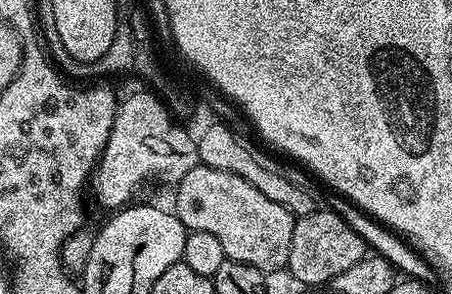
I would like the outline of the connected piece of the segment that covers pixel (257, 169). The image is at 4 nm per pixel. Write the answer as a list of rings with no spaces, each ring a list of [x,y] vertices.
[[[215,122],[210,124],[196,139],[198,157],[203,166],[210,169],[222,169],[226,173],[234,173],[238,177],[250,181],[250,185],[254,185],[254,189],[260,190],[265,197],[270,197],[270,201],[278,201],[278,205],[282,205],[282,209],[286,209],[291,215],[299,217],[317,210],[318,203],[310,192],[303,191],[294,180],[287,179],[286,176],[279,175],[276,171],[267,171],[252,156],[251,149],[242,140],[236,139],[235,133],[231,131],[232,127],[227,122]]]

